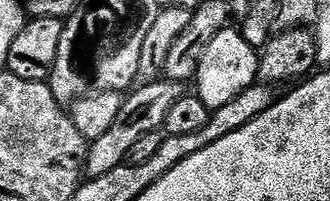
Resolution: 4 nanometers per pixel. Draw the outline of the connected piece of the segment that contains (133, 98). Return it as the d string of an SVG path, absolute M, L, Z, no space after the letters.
M166 78L140 83L124 99L121 106L121 114L117 114L117 119L114 120L109 134L101 134L101 138L90 141L87 149L86 175L90 178L101 178L101 174L109 174L109 170L117 170L117 166L126 164L130 148L144 134L157 132L162 129L165 122L165 114L169 114L169 109L173 106L173 102L177 102L185 95L184 89L179 88L182 87L178 83Z

